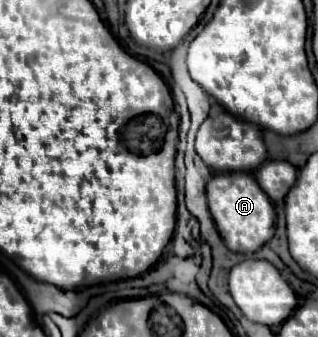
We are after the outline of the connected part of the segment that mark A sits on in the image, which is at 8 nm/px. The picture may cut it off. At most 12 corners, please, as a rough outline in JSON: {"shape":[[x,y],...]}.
{"shape":[[245,172],[215,174],[209,212],[233,252],[275,232],[269,196]]}

